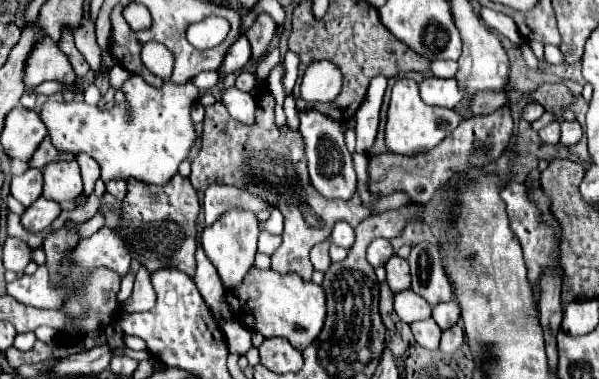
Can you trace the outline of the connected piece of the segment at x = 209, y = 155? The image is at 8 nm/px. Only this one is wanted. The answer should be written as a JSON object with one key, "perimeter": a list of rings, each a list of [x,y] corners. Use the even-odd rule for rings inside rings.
{"perimeter":[[[268,90],[260,94],[256,124],[252,126],[234,120],[226,112],[224,102],[216,102],[206,108],[202,148],[192,160],[190,182],[198,192],[204,192],[210,184],[236,186],[236,180],[238,184],[244,184],[248,192],[268,200],[284,214],[282,244],[272,254],[272,270],[278,270],[280,274],[298,272],[304,280],[310,280],[314,268],[308,254],[314,244],[328,240],[334,222],[346,220],[352,228],[356,228],[366,216],[370,216],[370,210],[362,206],[358,194],[354,194],[352,200],[330,200],[314,190],[308,176],[302,136],[292,132],[288,126],[276,126],[274,98]],[[236,168],[240,168],[240,172],[236,172]]]}

